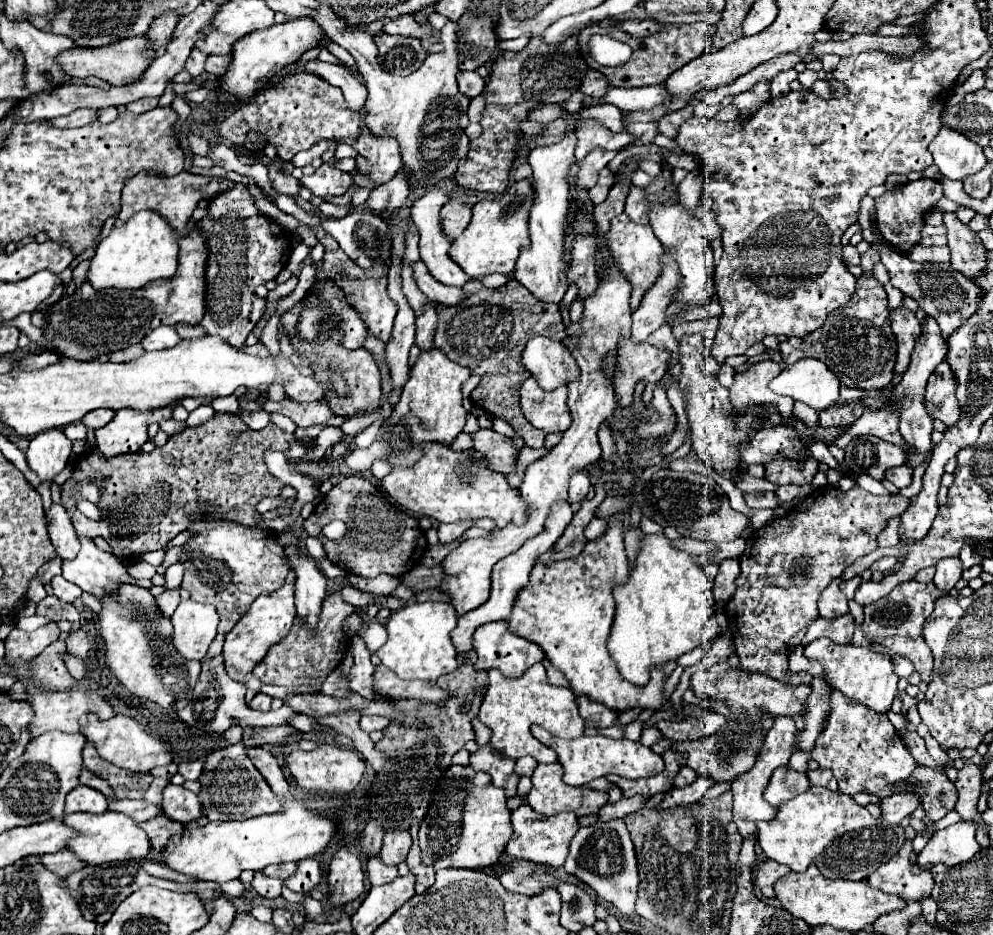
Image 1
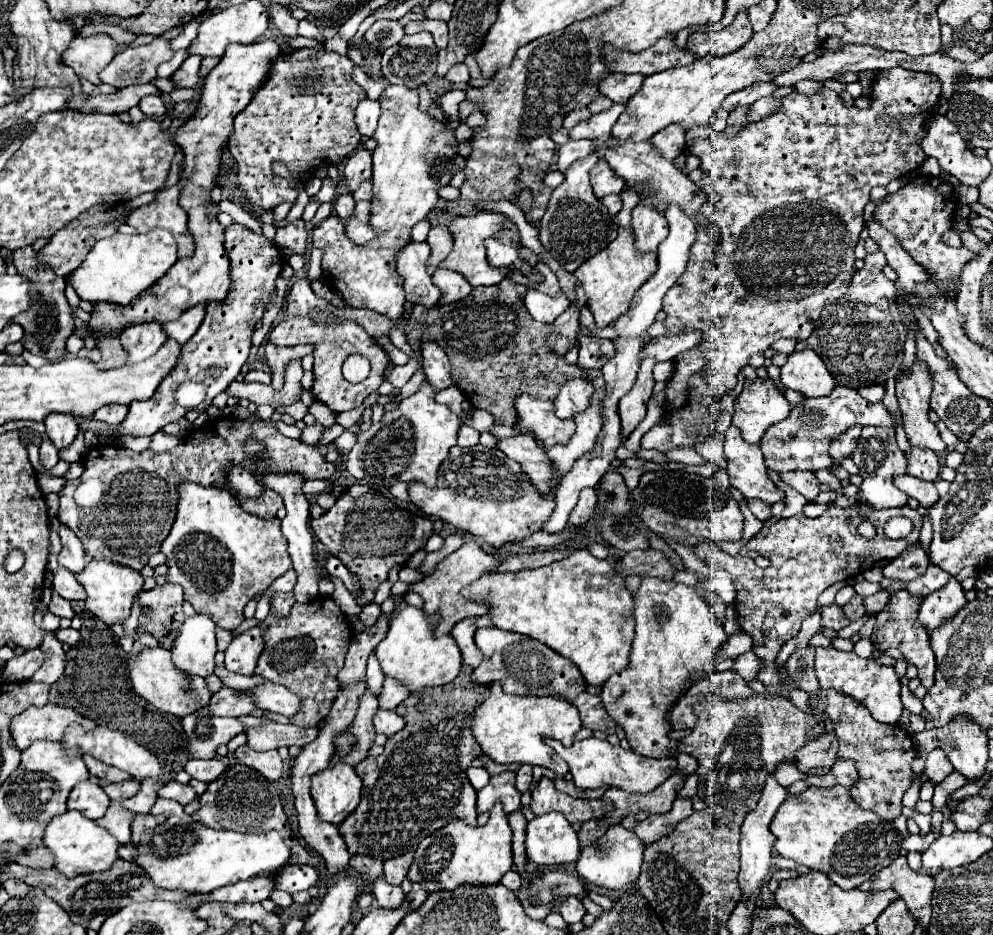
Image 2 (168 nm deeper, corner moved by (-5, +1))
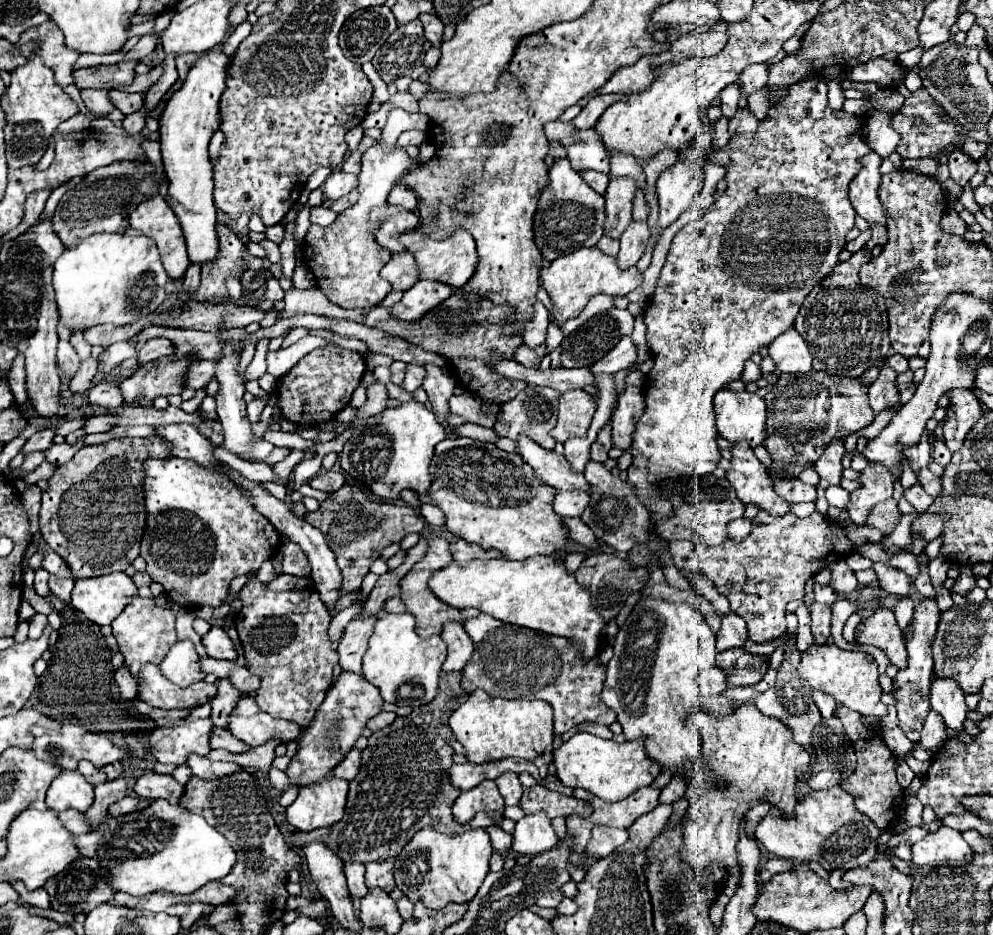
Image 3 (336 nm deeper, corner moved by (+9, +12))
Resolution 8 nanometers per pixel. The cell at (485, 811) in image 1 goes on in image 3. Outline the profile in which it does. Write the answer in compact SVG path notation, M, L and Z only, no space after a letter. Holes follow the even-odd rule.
M424 827L396 857L396 887L408 895L412 903L422 899L430 909L442 909L450 901L470 901L490 871L488 861L492 853L490 835L484 827L468 829L460 835L448 835L434 827Z

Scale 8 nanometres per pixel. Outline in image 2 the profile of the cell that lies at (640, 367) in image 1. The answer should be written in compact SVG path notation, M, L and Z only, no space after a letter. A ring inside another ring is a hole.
M654 358L642 360L640 370L638 370L638 378L636 378L632 390L620 400L622 436L630 436L630 432L634 432L636 426L646 416L646 402L648 402L648 398L652 394L652 388L654 388L652 366L654 366Z

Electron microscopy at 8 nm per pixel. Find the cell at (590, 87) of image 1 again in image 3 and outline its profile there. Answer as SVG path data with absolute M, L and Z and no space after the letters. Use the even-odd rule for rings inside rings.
M654 55L638 59L638 69L634 67L618 69L618 73L614 73L598 93L632 93L632 91L646 89L646 85L650 85L650 81L654 79L650 69L652 59Z

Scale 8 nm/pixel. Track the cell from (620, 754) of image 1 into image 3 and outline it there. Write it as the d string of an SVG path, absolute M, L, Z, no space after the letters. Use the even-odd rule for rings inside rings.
M576 733L566 743L562 743L562 747L558 747L552 755L554 765L558 769L558 779L564 785L588 789L604 801L620 801L628 797L636 789L650 785L662 771L660 763L646 755L642 739L616 743L612 739L602 739L592 733Z

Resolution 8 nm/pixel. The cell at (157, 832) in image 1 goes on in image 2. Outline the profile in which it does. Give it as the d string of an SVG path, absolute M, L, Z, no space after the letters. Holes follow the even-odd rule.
M136 814L130 828L132 828L132 842L138 844L140 842L140 836L142 832L150 830L150 828L156 828L160 822L164 822L166 817L164 815L154 816L154 814Z

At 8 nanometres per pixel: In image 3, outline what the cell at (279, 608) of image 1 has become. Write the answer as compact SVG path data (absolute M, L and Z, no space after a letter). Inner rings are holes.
M212 627L208 631L208 635L202 637L202 643L204 643L208 655L214 657L214 659L228 659L228 661L238 659L238 653L236 653L236 647L234 647L232 639L220 627Z

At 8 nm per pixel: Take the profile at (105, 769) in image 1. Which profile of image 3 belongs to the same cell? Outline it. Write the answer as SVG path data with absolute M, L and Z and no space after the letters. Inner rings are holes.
M80 761L80 763L78 763L78 771L80 771L80 773L86 777L86 781L92 783L92 785L98 785L98 783L104 783L104 781L106 781L106 773L104 773L102 769L94 767L90 761Z

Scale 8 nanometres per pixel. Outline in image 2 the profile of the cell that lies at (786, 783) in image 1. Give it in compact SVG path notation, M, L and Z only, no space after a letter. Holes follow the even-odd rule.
M826 732L824 736L820 736L818 740L806 744L806 748L802 748L802 752L796 754L796 758L800 760L798 770L806 772L808 768L832 768L836 762L836 736L834 732Z

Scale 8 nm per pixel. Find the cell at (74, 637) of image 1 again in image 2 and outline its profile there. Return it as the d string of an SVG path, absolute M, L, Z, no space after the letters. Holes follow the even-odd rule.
M58 628L56 632L54 632L54 636L56 636L56 640L60 640L60 642L68 642L70 646L76 646L76 642L80 640L80 632L78 630L74 630L74 628Z

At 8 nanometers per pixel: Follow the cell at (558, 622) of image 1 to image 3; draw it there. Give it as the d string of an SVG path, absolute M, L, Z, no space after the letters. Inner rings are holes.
M534 555L524 561L510 559L474 559L468 563L452 561L440 569L428 581L438 599L452 607L476 607L478 611L492 615L504 623L528 627L548 635L566 637L568 641L582 643L582 659L590 661L598 657L606 621L592 605L590 589L576 581L576 573L570 573L562 557Z

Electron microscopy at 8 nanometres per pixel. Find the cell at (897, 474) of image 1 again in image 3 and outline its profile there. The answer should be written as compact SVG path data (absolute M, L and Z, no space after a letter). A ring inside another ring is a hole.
M912 485L912 487L914 487L914 491L912 491L912 497L908 501L912 503L912 507L916 511L926 511L928 505L932 503L932 497L922 487L916 487L916 485Z

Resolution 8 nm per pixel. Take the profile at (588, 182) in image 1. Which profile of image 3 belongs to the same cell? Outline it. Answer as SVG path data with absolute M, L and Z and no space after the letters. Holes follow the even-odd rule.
M566 157L556 159L548 171L548 185L542 189L534 215L534 243L542 257L554 261L562 253L572 253L580 247L594 247L604 233L604 197L586 185Z

